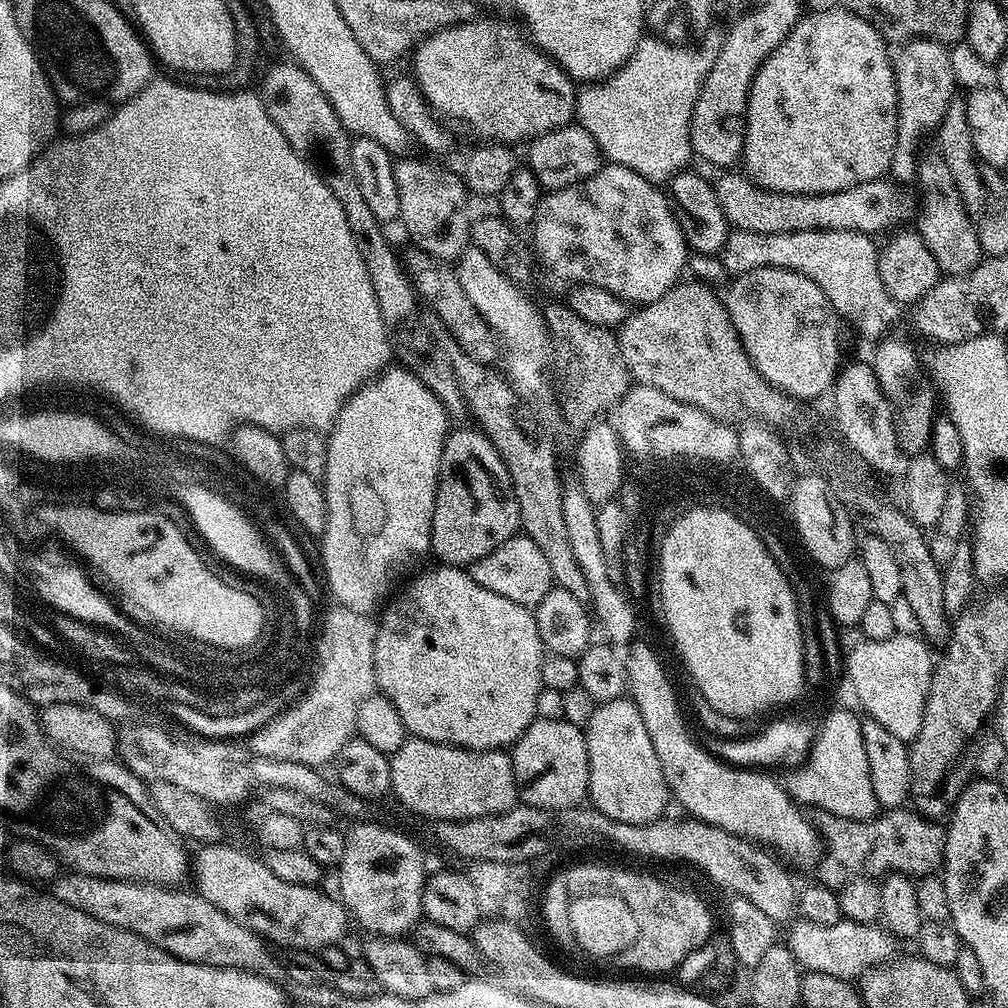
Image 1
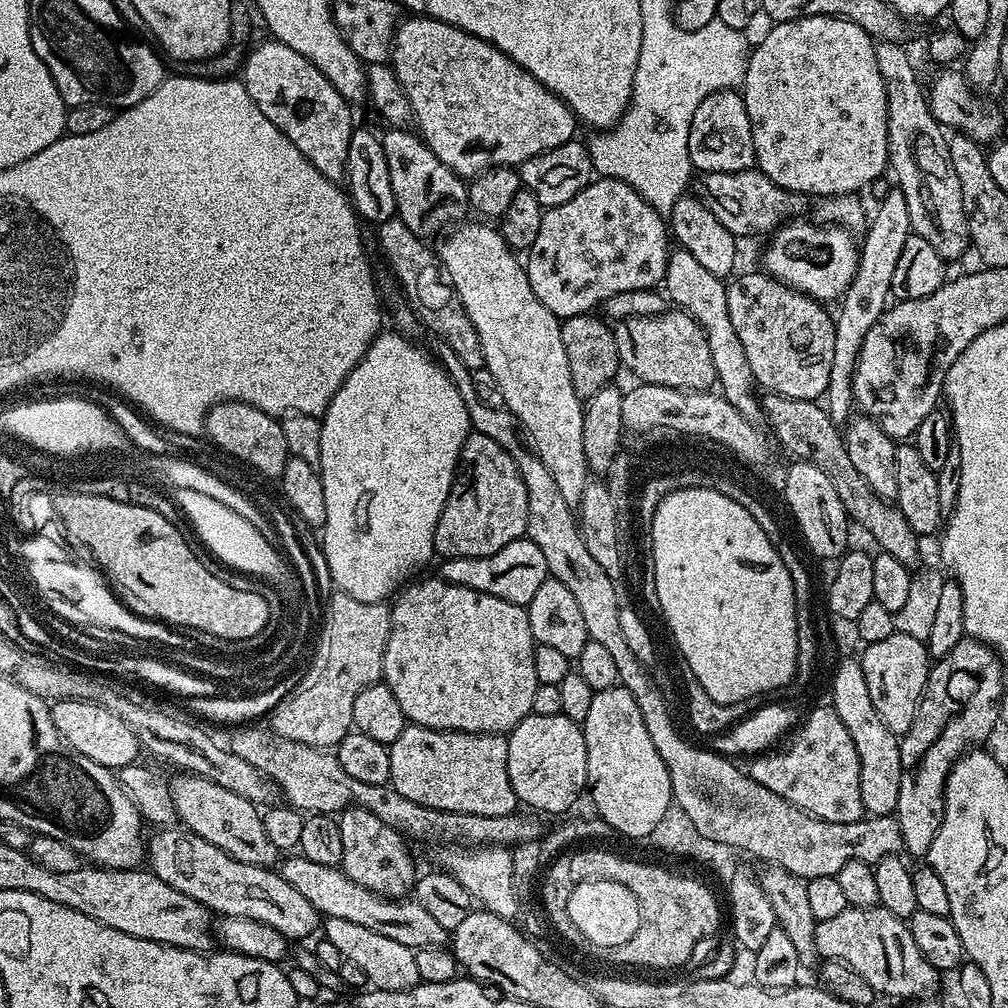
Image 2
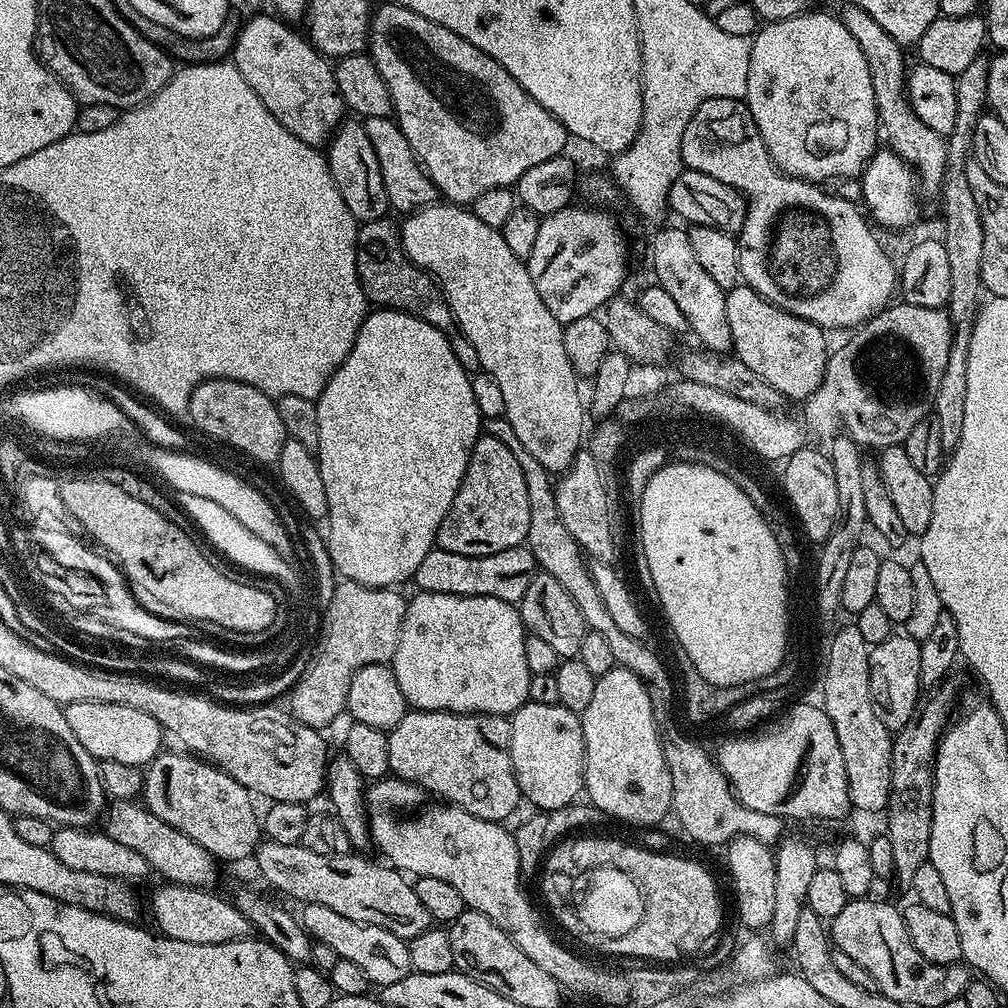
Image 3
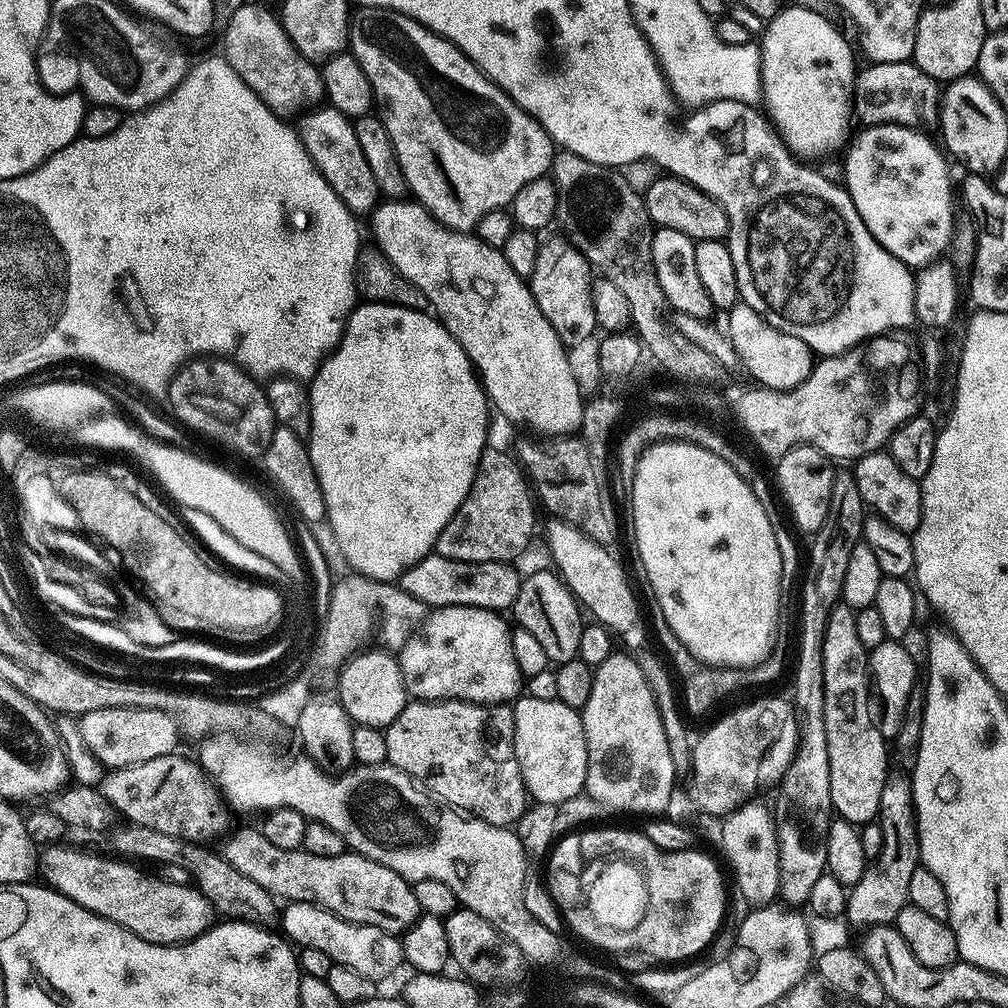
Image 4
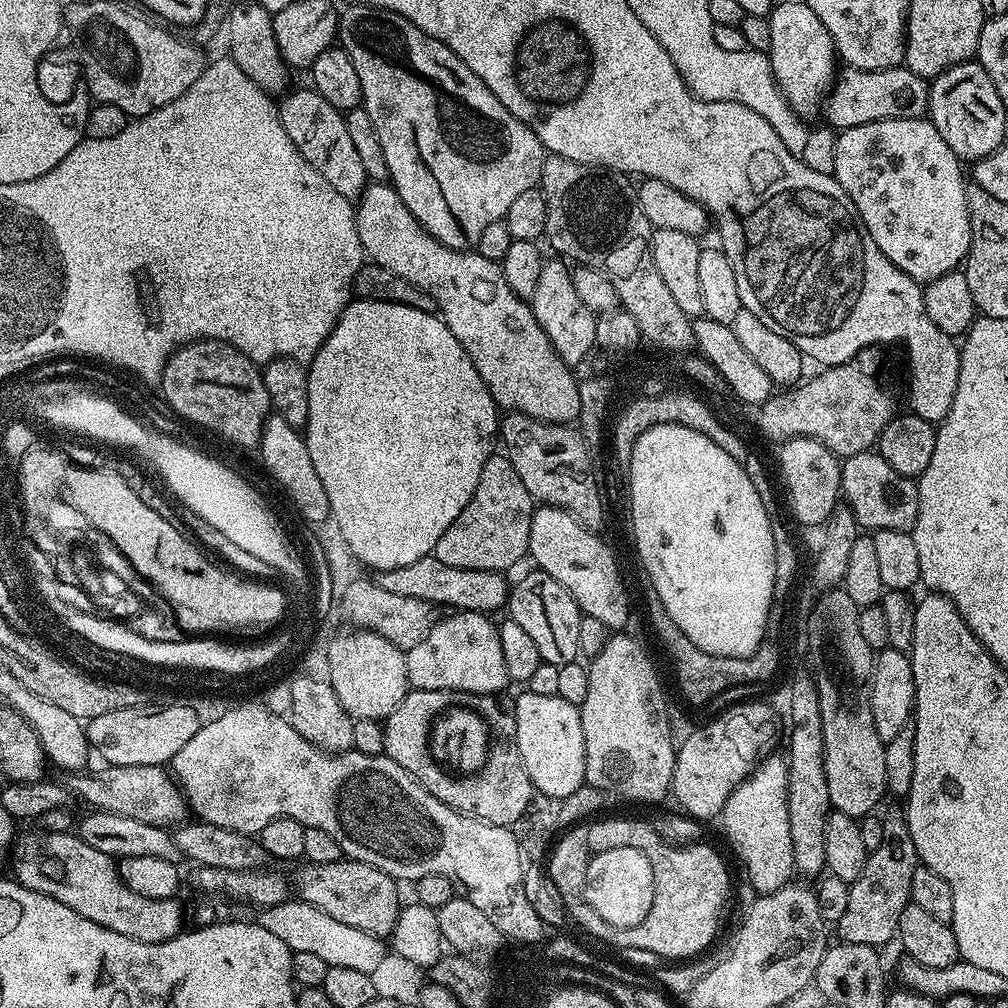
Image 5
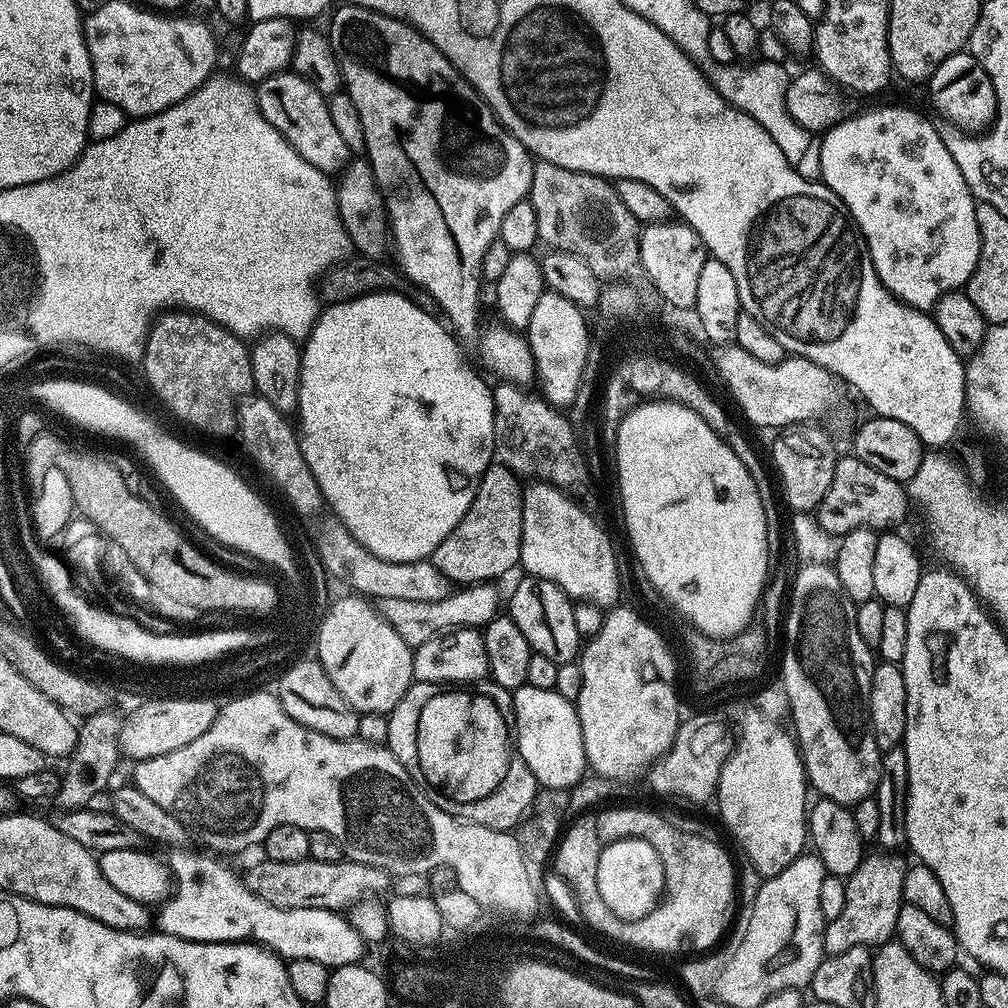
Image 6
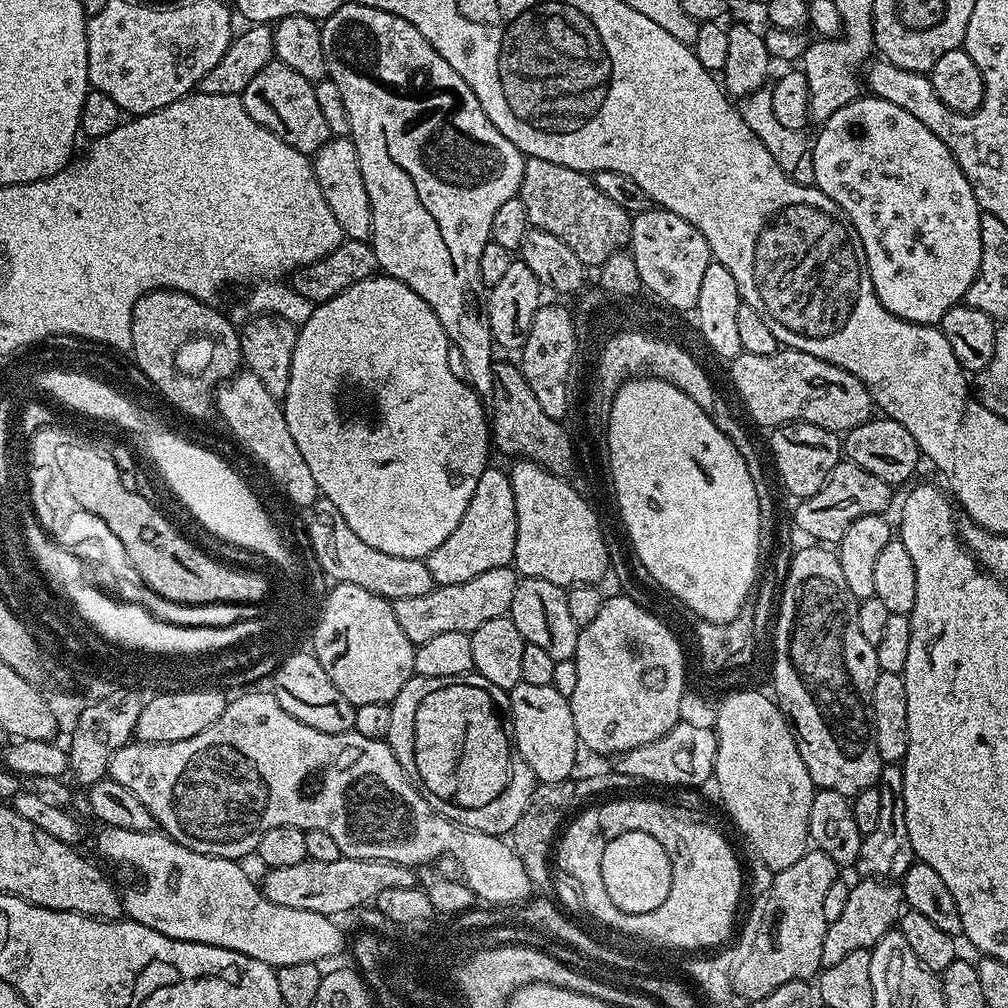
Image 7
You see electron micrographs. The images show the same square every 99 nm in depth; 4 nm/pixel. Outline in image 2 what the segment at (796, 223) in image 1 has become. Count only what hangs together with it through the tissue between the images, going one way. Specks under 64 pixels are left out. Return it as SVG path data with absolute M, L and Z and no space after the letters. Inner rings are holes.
M755 167L740 172L701 172L694 184L694 194L737 238L771 234L789 220L803 217L810 208L809 197L802 192L791 192L778 186L766 173ZM700 179L700 181L698 181ZM697 183L697 184L696 184Z

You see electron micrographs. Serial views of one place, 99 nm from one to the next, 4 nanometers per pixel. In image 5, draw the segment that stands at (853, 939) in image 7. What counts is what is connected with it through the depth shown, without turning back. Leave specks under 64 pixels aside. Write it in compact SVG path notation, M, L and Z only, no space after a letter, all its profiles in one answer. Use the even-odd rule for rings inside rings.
M903 815L883 817L884 841L878 850L868 854L866 866L862 866L862 874L853 884L849 884L850 899L846 902L846 914L835 921L834 928L845 944L858 942L881 946L888 939L897 935L902 910L911 901L910 878L914 878L914 870L918 863L916 847L908 833L908 821Z

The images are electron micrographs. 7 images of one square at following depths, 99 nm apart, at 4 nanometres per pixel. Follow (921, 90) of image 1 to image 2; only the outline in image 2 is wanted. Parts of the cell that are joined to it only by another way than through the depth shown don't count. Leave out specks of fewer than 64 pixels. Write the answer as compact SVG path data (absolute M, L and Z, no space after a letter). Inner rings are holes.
M892 186L888 197L871 213L870 223L862 233L858 244L858 259L856 273L850 286L838 301L840 313L835 313L834 323L834 366L830 366L830 382L826 393L826 407L828 416L837 426L848 423L854 412L852 394L852 379L855 376L856 359L862 348L863 339L879 318L889 307L894 282L894 269L898 267L898 257L906 247L906 238L912 232L906 198L902 190Z

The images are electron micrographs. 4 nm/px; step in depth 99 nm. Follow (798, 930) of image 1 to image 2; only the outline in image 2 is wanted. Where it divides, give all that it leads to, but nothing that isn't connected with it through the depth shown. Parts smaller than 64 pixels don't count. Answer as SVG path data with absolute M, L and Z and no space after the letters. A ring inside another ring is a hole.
M879 906L875 908L849 907L842 910L842 914L837 914L835 918L817 920L814 942L817 953L824 960L837 960L850 966L850 970L854 970L854 974L866 978L866 982L870 982L870 986L881 997L893 996L896 1000L910 999L909 1001L913 998L928 998L935 993L932 991L935 990L936 983L942 978L941 973L923 957L921 950L918 950L918 945L911 936L909 925Z

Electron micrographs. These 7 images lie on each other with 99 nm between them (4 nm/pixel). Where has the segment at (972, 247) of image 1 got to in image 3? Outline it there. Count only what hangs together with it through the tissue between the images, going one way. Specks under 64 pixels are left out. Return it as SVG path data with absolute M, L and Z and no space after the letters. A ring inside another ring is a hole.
M855 2L842 5L840 12L838 11L838 18L850 30L850 34L853 34L858 46L861 46L862 54L865 55L870 69L876 98L877 141L886 145L911 165L913 172L917 175L919 187L923 191L925 189L934 194L939 193L946 166L947 141L945 137L931 130L930 126L926 126L909 106L907 98L908 64L904 62L903 45L891 38L890 34Z

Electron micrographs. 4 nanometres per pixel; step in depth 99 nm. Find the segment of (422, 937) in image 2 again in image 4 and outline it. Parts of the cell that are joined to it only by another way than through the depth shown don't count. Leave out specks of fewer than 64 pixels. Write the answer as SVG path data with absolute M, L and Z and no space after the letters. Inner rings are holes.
M256 826L240 828L236 833L234 832L227 837L229 840L224 848L222 847L224 860L230 862L230 866L234 866L242 874L246 874L246 878L258 882L258 886L262 886L281 901L301 900L311 904L321 904L323 908L330 910L343 920L349 920L355 924L378 926L393 934L403 934L422 915L418 906L418 898L414 898L412 884L398 874L394 874L394 870L390 870L390 866L382 866L382 862L374 862L370 858L360 855L359 852L351 850L346 850L342 854L330 858L310 854L303 848L281 850L279 846L274 846L274 842L270 842L270 838L263 836L259 827Z

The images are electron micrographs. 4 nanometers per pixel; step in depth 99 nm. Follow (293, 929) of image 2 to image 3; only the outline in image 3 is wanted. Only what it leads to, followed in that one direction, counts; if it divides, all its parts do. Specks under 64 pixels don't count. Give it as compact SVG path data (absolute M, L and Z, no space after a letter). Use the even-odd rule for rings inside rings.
M112 800L107 805L106 815L102 820L103 831L107 832L114 842L138 850L146 862L150 862L152 872L160 875L169 884L185 884L195 888L208 888L216 880L218 861L205 848L198 846L194 838L186 838L182 830L174 830L162 818L158 818L143 803L136 800Z

